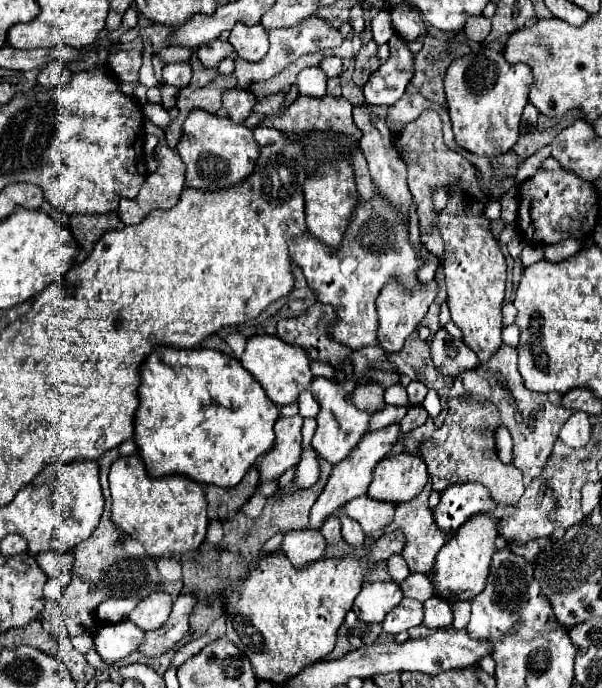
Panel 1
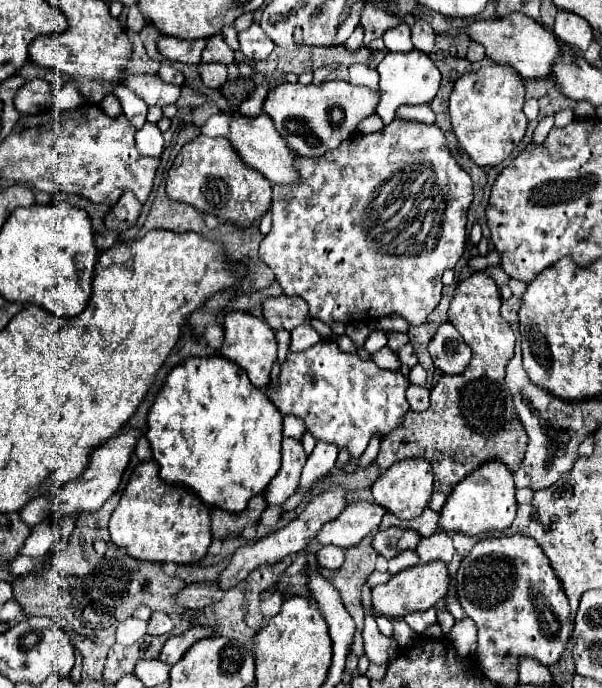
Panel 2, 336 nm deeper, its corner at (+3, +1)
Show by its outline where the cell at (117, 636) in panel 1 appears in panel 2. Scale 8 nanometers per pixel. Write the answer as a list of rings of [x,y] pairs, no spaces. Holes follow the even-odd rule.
[[[153,612],[149,618],[149,626],[147,626],[147,634],[153,636],[161,636],[161,634],[169,634],[173,628],[171,618],[165,612]]]

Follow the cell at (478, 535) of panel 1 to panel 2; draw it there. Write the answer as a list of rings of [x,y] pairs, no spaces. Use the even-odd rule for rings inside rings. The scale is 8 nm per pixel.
[[[433,560],[429,564],[417,564],[409,570],[403,570],[391,576],[387,584],[373,588],[373,608],[375,612],[385,614],[389,618],[401,618],[411,610],[421,610],[421,612],[429,610],[447,596],[449,582],[451,582],[451,576],[449,576],[449,568],[445,562]]]

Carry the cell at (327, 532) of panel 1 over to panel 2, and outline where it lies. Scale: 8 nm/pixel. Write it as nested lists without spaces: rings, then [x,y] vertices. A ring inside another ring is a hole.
[[[327,544],[327,546],[321,546],[317,550],[317,562],[321,568],[341,568],[343,562],[345,562],[345,550],[343,548],[337,548],[333,544]]]

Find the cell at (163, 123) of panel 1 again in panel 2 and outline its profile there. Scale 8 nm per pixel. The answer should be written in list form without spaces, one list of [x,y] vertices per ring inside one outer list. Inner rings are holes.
[[[147,122],[141,130],[137,130],[135,144],[137,144],[137,150],[141,152],[141,156],[159,158],[165,150],[163,132],[157,128],[157,124],[151,124],[151,122]]]

